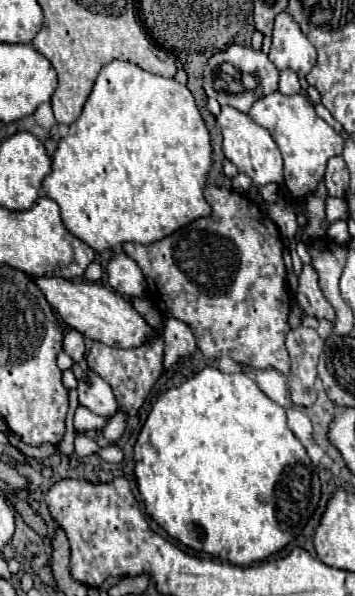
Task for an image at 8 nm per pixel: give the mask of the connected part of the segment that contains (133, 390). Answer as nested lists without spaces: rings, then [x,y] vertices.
[[[155,338],[155,342],[147,342],[139,348],[129,350],[111,348],[107,344],[93,344],[87,354],[87,364],[113,388],[119,406],[117,410],[125,412],[127,416],[135,416],[163,372],[163,338]]]

